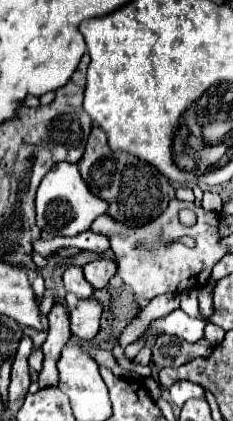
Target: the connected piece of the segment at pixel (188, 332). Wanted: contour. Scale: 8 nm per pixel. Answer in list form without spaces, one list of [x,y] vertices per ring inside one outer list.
[[[176,309],[168,317],[152,321],[150,327],[160,329],[162,333],[170,333],[170,335],[176,335],[180,339],[186,339],[188,343],[196,343],[196,341],[204,339],[206,321],[204,319],[192,319],[182,309]]]

